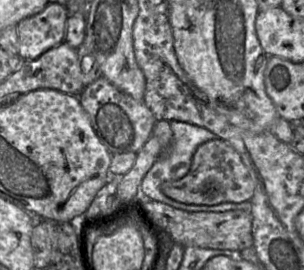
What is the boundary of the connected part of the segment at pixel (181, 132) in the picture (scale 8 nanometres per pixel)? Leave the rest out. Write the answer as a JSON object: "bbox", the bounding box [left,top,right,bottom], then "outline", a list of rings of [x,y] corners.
{"bbox":[140,120,251,213],"outline":[[[171,120],[169,121],[170,127],[173,132],[173,141],[167,151],[161,152],[159,158],[155,161],[151,169],[142,179],[140,184],[140,196],[145,198],[150,198],[154,201],[158,201],[173,208],[180,209],[183,211],[196,213],[196,212],[225,212],[231,210],[244,210],[250,211],[251,213],[251,200],[241,203],[221,203],[218,205],[188,205],[175,201],[167,197],[161,190],[161,186],[164,182],[167,181],[177,181],[183,178],[190,170],[192,157],[195,153],[197,147],[209,140],[216,139],[217,136],[209,131],[208,129],[182,121]]]}

